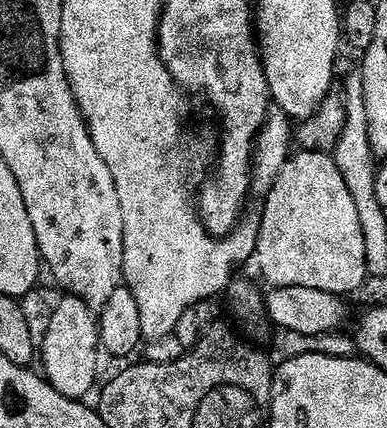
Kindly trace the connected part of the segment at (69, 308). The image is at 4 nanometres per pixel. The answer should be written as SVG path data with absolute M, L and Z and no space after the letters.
M64 296L60 303L55 303L50 332L46 332L42 347L42 362L43 358L43 377L55 390L62 392L62 396L84 400L92 389L97 389L96 373L100 370L100 358L102 359L100 328L97 315L81 298Z

